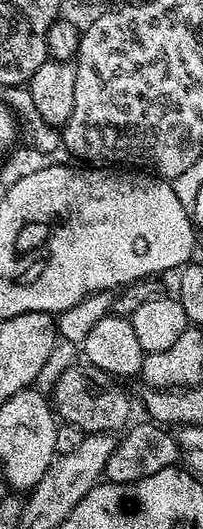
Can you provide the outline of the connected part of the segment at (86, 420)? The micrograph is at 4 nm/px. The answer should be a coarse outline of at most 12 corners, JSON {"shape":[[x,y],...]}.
{"shape":[[94,364],[57,376],[51,403],[64,423],[120,433],[128,394]]}

